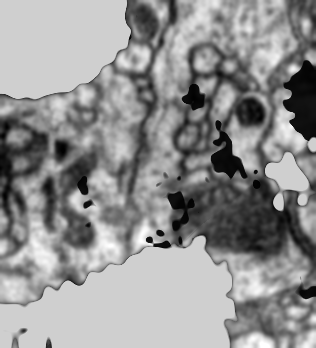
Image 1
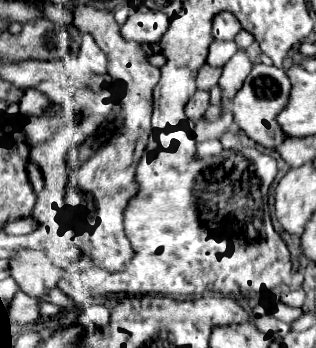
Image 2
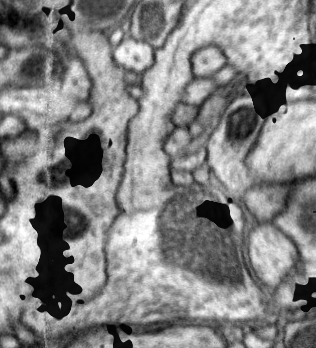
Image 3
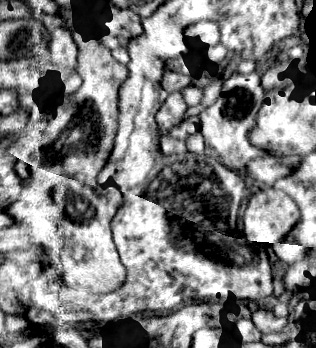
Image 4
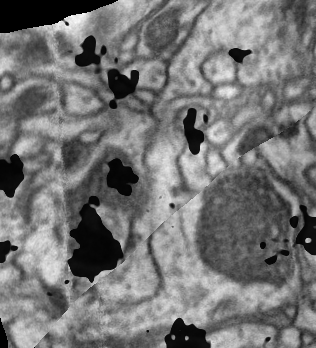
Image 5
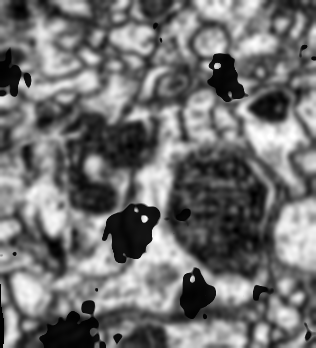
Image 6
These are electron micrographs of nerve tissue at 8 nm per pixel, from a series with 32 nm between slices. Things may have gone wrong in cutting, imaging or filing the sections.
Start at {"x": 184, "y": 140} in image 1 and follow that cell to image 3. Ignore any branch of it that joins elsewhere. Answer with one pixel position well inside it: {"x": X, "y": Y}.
{"x": 181, "y": 139}

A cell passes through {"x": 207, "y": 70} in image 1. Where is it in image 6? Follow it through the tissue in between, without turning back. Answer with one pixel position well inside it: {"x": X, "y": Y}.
{"x": 212, "y": 43}

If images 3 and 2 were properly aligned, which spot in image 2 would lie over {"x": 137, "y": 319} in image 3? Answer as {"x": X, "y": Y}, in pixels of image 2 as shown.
{"x": 177, "y": 290}

